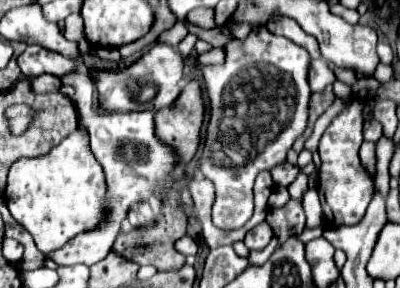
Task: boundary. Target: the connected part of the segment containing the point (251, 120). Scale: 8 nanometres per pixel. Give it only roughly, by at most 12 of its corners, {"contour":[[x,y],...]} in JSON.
{"contour":[[265,24],[203,72],[199,162],[213,224],[253,216],[253,182],[309,118],[309,54]]}

